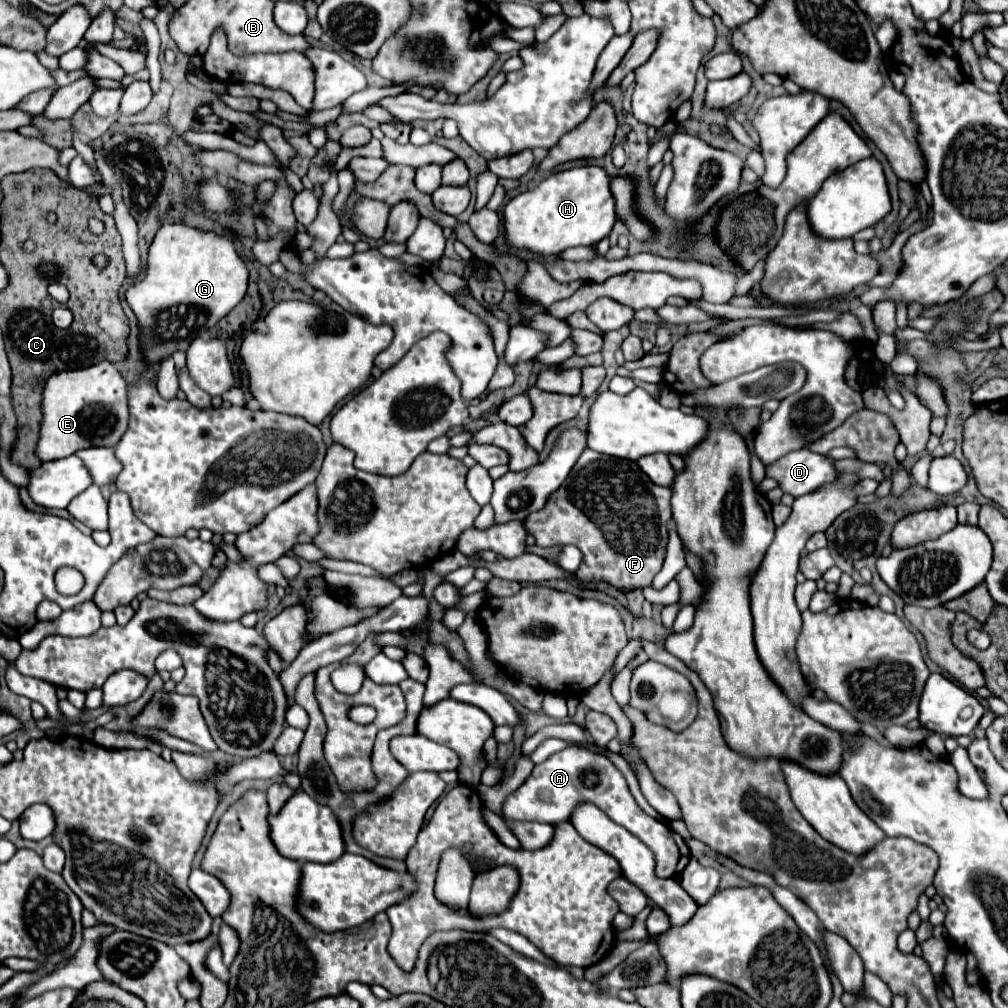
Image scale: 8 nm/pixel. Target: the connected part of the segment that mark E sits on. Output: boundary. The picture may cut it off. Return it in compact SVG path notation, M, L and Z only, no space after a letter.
M112 362L54 372L44 384L40 408L42 426L34 450L40 460L58 460L90 446L116 446L128 426L126 382Z

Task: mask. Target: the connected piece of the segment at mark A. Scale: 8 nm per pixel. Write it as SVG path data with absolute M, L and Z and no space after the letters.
M568 746L552 754L546 762L536 764L526 782L506 796L502 804L502 814L508 822L560 824L570 820L576 806L582 802L598 806L612 822L628 828L628 832L640 838L654 854L658 878L676 878L690 862L690 850L686 848L682 836L672 832L664 822L648 816L642 808L638 808L634 796L628 790L626 778L606 756L594 754L582 746Z

